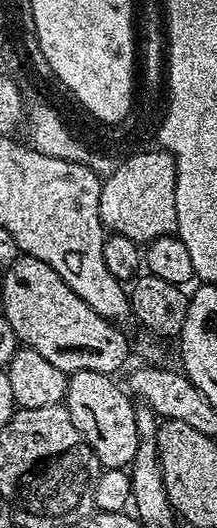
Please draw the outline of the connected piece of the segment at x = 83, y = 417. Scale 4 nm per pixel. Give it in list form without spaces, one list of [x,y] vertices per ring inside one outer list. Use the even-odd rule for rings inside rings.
[[[97,371],[70,374],[67,379],[65,404],[69,419],[73,419],[73,427],[81,431],[88,447],[95,452],[100,466],[103,469],[127,469],[135,460],[140,439],[135,405],[132,398],[111,381],[114,380],[108,374]]]

